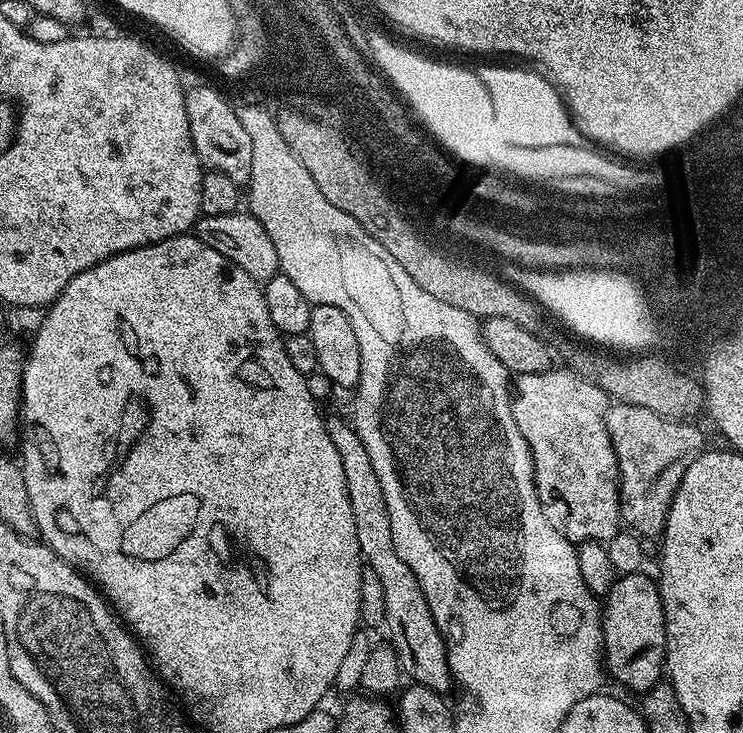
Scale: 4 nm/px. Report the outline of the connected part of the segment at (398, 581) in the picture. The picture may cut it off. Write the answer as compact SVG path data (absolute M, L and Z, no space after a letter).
M325 415L324 425L326 434L330 434L330 442L338 446L338 458L342 458L342 471L346 474L346 490L354 510L354 530L358 530L358 546L363 563L378 574L378 582L382 582L382 591L386 593L384 624L392 635L390 644L396 649L400 667L407 675L408 672L412 675L415 683L441 694L447 693L450 685L448 651L430 614L426 594L422 594L422 586L418 586L418 578L414 578L414 570L410 570L410 566L398 558L398 550L394 550L390 510L386 510L386 494L382 494L382 482L378 482L378 473L374 470L374 462L370 462L370 453L366 451L366 446L362 446L362 438L358 438L356 429L345 417L343 420L340 416Z

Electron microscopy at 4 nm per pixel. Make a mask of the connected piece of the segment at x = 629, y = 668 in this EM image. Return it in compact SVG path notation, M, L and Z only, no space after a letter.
M643 571L626 572L615 577L608 595L602 600L602 623L604 625L604 647L602 660L609 677L613 676L624 688L643 694L649 692L655 684L661 683L666 672L666 624L660 597L660 585L655 579L644 576Z

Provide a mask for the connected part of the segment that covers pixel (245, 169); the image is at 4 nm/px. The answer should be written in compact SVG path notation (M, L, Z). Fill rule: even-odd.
M200 84L197 88L188 88L184 93L184 105L186 106L186 118L190 122L190 138L194 142L194 150L198 154L201 165L217 172L225 172L234 183L241 186L247 185L250 178L250 138L238 118L236 108L228 105L228 100L220 92Z

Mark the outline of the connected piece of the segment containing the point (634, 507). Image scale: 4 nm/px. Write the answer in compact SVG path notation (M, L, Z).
M613 403L606 419L620 471L621 521L641 538L663 537L668 507L690 462L699 458L705 447L704 436L695 423L659 416L654 410L633 404Z

